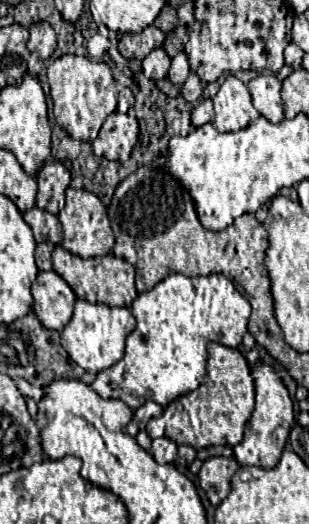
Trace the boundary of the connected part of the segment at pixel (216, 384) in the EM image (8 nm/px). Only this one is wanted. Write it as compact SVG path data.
M208 343L208 373L202 385L172 401L164 414L149 421L146 429L152 439L163 436L176 441L178 445L192 445L194 449L210 445L236 445L244 437L246 423L254 409L254 379L250 365L238 349Z

